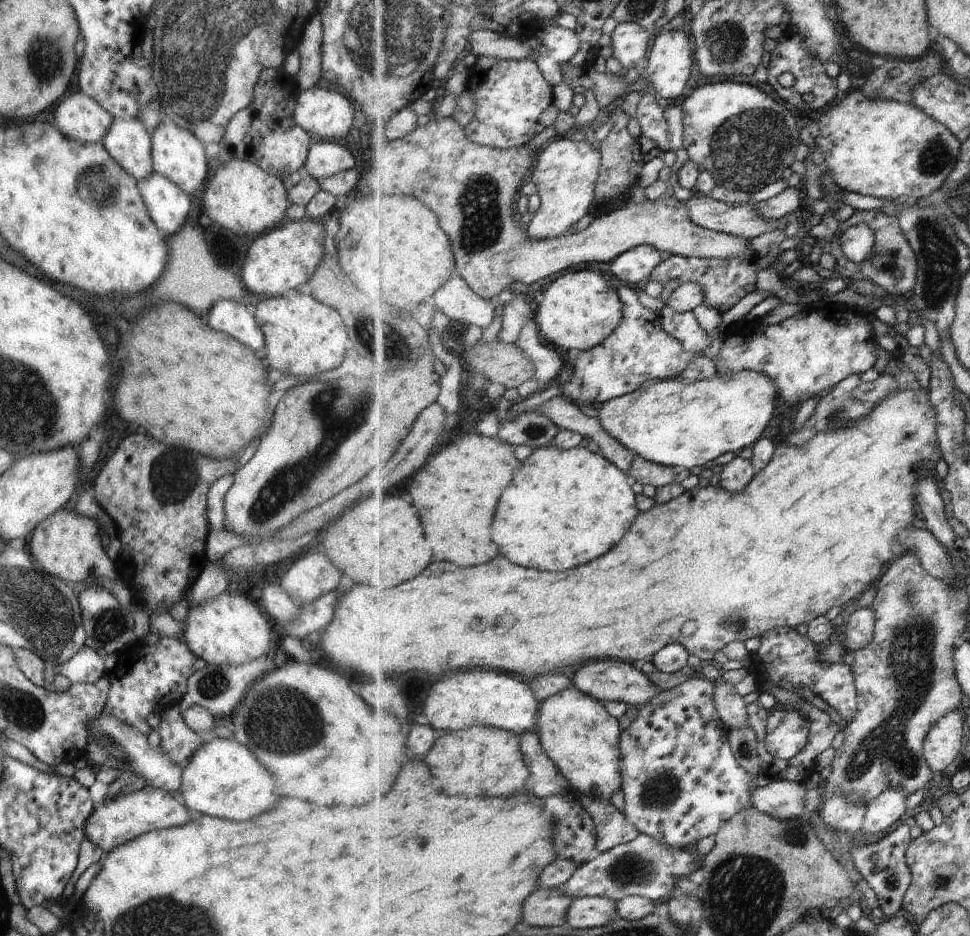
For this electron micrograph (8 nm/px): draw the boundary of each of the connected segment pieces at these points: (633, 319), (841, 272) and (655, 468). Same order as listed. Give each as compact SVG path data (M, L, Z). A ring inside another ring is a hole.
M622 286L619 288L619 294L622 301L626 304L624 320L620 324L620 328L604 344L590 351L580 351L579 357L575 360L568 361L562 374L558 376L554 385L562 390L562 394L572 400L578 406L592 405L595 408L606 405L608 402L616 398L633 394L636 390L640 390L640 386L648 380L661 379L672 380L684 375L684 372L690 368L695 362L695 354L688 352L682 342L668 333L664 328L662 314L652 312L645 309L644 304L640 302L638 291L630 288L630 286Z
M857 210L855 215L846 222L841 222L836 232L836 238L832 240L832 243L827 247L837 259L838 273L837 275L851 279L852 282L860 280L874 280L876 284L882 286L890 296L902 298L908 292L912 292L917 289L917 280L919 272L919 259L917 252L912 248L912 244L908 241L908 238L904 235L900 220L893 215L888 215L884 212L874 211L862 211ZM866 222L874 228L876 237L878 238L878 244L875 250L875 255L866 264L854 264L849 257L846 256L843 244L842 236L848 232L850 228ZM895 268L903 269L905 273L903 278L893 278L892 271Z
M637 456L634 460L632 474L630 475L633 481L637 481L642 485L652 485L657 490L680 482L683 476L684 474L676 472L676 468L650 462L642 456Z

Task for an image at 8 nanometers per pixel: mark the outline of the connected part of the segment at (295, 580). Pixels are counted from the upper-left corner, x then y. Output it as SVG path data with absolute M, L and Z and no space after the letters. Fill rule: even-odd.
M321 549L298 558L278 582L292 602L313 602L339 586L341 573Z

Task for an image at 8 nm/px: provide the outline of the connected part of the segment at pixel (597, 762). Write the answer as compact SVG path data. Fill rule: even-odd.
M577 687L568 688L542 703L537 728L546 752L578 791L611 802L612 796L623 790L624 731L621 720L610 714L604 702Z

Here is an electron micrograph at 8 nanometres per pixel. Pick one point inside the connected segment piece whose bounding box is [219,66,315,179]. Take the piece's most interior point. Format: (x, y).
(264, 133)

